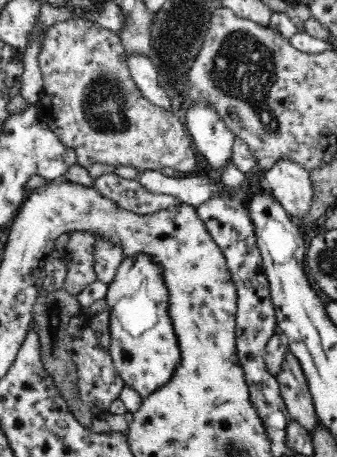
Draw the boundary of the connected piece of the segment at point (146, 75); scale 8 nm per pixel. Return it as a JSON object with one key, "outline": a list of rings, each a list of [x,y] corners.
{"outline":[[[127,54],[126,61],[128,61],[128,68],[136,85],[151,104],[159,106],[170,114],[175,114],[172,97],[168,95],[166,87],[158,80],[158,70],[152,66],[152,61],[145,56],[139,56],[139,54],[134,54],[134,56]]]}

